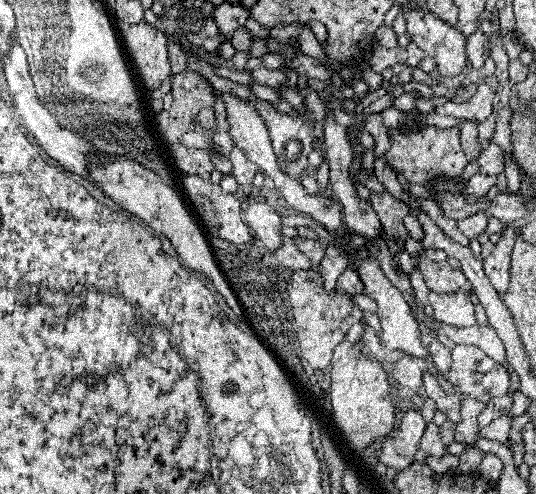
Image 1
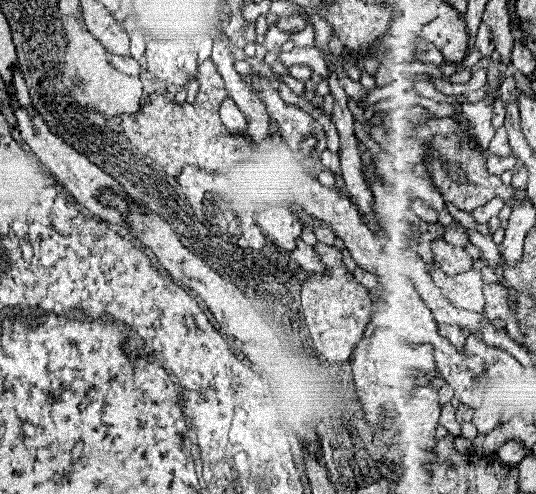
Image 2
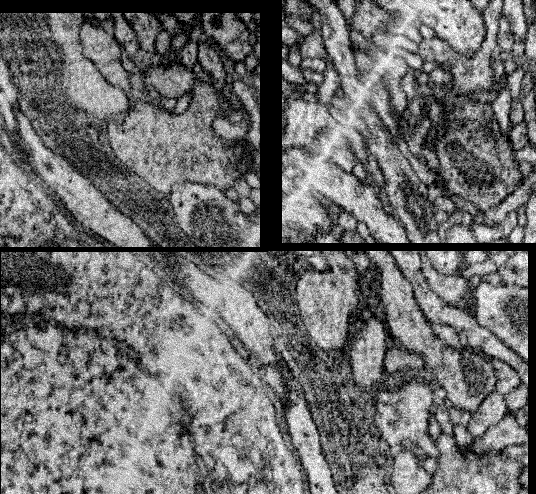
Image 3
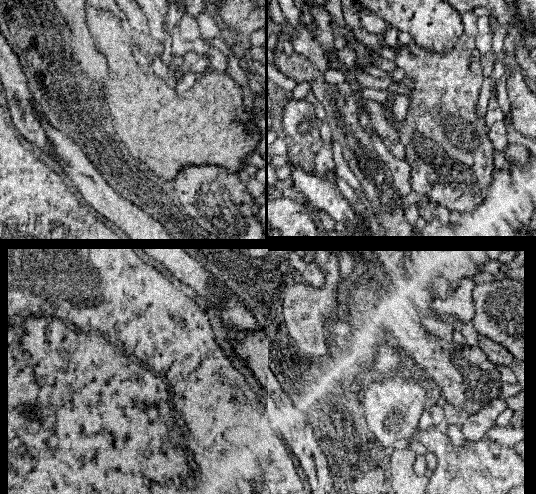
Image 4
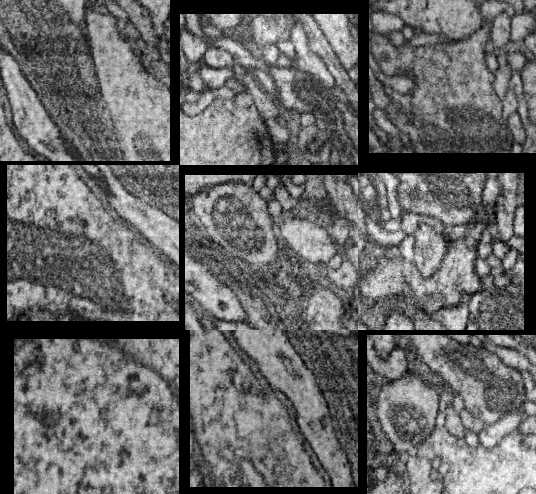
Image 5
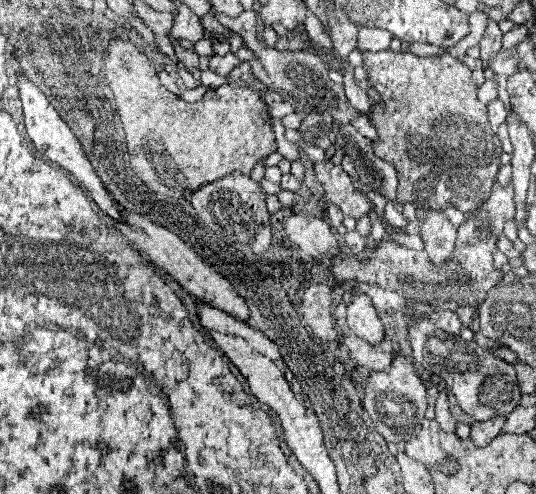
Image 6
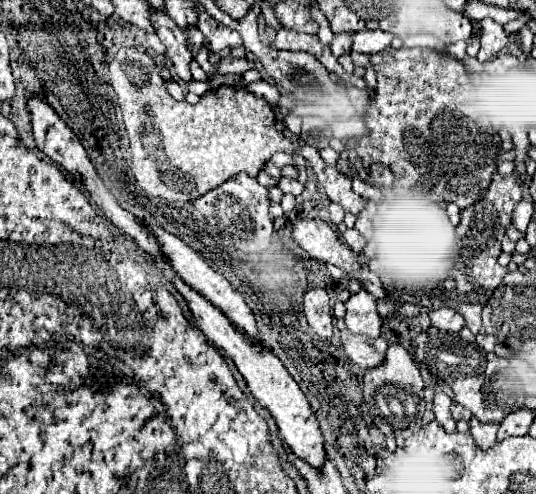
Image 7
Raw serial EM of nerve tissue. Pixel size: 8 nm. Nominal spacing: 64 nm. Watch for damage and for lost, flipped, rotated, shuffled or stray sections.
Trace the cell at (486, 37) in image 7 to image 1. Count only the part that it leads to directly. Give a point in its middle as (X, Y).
(477, 56)

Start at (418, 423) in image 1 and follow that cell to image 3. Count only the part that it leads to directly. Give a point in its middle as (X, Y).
(404, 415)

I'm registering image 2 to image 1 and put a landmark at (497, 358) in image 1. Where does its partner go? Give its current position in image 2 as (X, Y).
(509, 344)

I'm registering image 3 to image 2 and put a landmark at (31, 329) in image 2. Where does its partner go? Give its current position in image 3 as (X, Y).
(28, 332)

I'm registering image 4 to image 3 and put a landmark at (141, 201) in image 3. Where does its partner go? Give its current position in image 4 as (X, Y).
(143, 178)

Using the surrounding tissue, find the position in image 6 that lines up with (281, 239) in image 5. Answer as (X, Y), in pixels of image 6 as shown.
(275, 229)

